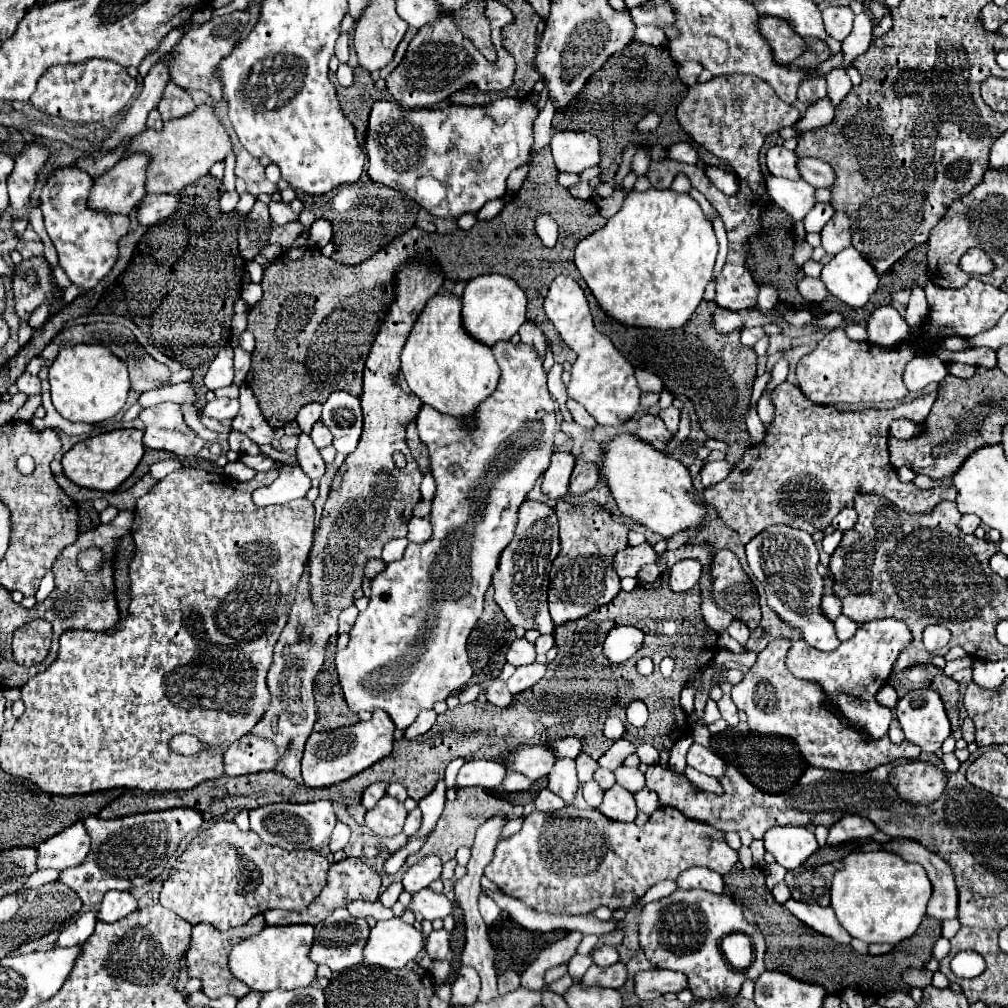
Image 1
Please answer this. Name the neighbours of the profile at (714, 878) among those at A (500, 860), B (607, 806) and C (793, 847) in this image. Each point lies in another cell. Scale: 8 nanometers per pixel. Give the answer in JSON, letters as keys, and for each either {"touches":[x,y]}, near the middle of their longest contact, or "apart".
{"A":{"touches":[701,866]},"B":"apart","C":"apart"}

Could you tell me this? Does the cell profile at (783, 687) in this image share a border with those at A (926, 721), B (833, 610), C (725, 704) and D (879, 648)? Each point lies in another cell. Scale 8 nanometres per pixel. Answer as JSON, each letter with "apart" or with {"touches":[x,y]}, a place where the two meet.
{"A":{"touches":[914,744]},"B":"apart","C":{"touches":[733,701]},"D":{"touches":[803,678]}}

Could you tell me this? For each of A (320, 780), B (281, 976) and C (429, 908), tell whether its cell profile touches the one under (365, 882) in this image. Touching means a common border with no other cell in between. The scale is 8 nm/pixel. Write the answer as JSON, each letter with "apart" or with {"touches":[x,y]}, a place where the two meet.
{"A":"apart","B":{"touches":[290,924]},"C":"apart"}

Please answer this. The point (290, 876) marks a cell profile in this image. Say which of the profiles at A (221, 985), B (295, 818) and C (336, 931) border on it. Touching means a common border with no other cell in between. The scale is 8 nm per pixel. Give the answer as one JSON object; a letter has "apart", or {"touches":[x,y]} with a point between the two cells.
{"A":{"touches":[229,928]},"B":{"touches":[280,846]},"C":"apart"}

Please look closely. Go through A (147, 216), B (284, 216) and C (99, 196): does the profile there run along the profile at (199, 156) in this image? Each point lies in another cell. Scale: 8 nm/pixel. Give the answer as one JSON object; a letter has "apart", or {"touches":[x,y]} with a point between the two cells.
{"A":{"touches":[163,192]},"B":"apart","C":{"touches":[147,168]}}

